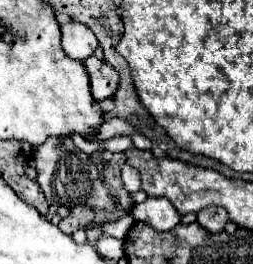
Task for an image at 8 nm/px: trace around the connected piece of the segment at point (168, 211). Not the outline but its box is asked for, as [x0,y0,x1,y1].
[131,198,181,232]

